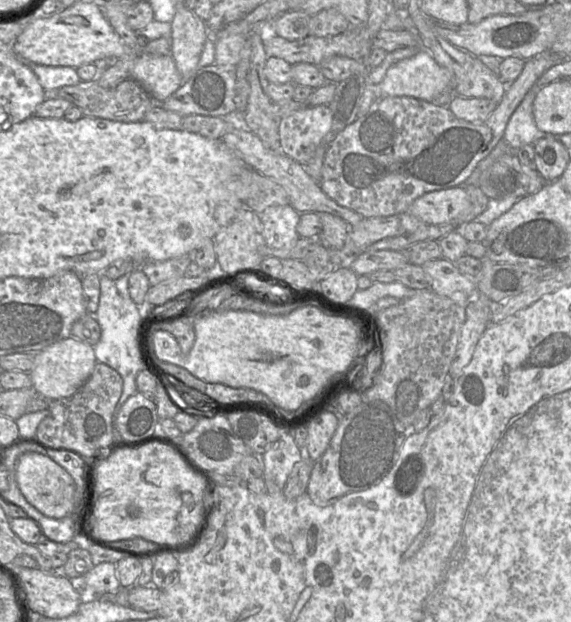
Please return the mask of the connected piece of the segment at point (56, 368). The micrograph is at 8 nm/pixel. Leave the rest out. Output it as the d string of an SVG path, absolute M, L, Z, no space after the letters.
M70 336L36 353L29 372L32 387L52 400L69 397L87 381L96 362L93 346Z

